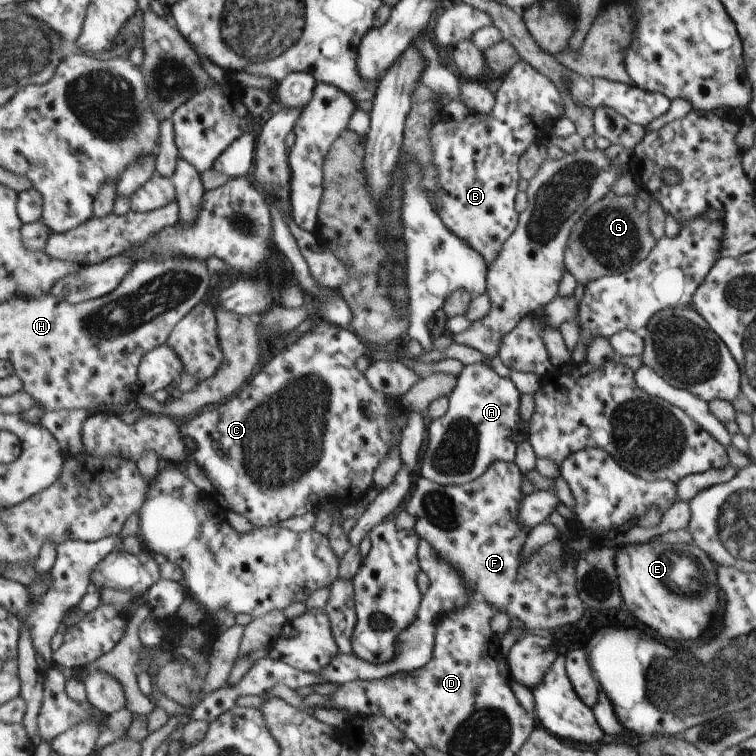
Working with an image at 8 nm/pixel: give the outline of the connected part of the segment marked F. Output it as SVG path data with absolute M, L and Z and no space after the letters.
M496 461L482 477L463 485L442 486L429 482L417 475L411 496L405 502L405 512L415 520L413 530L418 538L423 538L431 547L449 562L455 572L463 578L463 584L471 588L493 610L501 610L509 618L509 627L517 630L553 630L556 626L571 625L583 615L582 600L575 590L575 562L567 546L553 540L537 552L521 558L523 542L530 532L517 518L519 502L522 502L521 472L514 462Z

